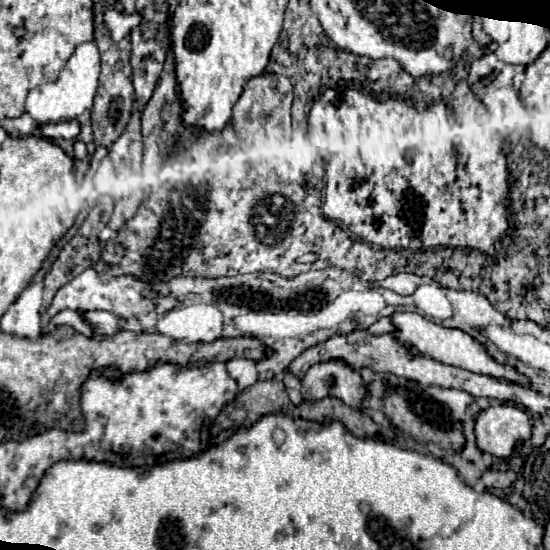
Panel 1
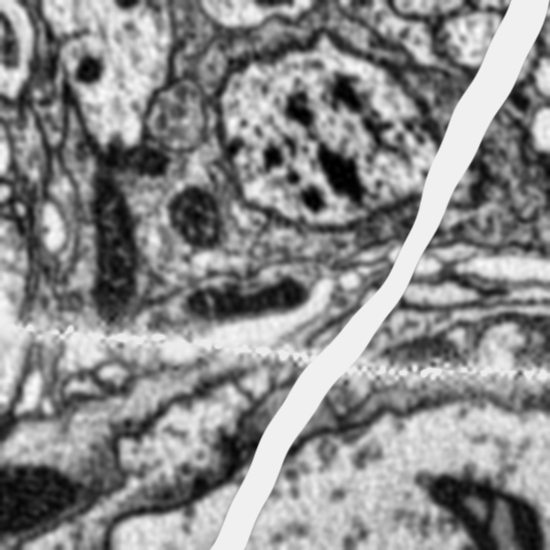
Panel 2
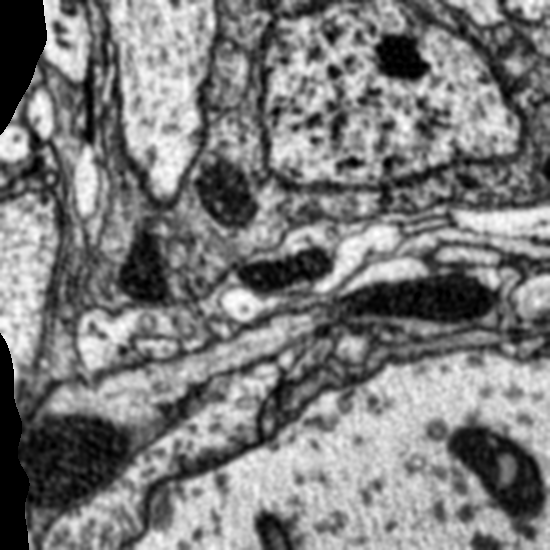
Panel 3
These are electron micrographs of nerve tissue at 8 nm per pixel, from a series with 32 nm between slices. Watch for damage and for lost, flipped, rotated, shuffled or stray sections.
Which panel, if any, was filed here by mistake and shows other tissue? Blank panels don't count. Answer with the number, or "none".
none

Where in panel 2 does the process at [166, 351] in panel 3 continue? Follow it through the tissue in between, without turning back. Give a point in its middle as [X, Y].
[112, 377]

